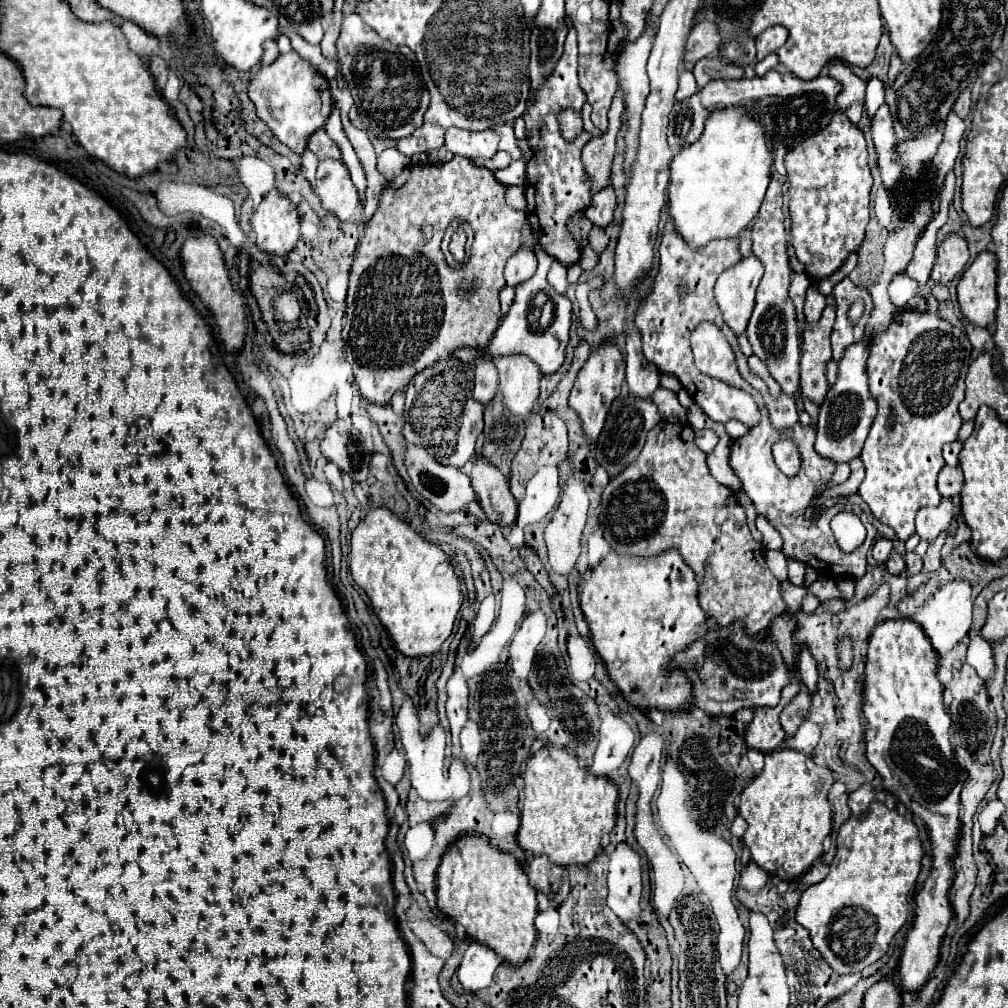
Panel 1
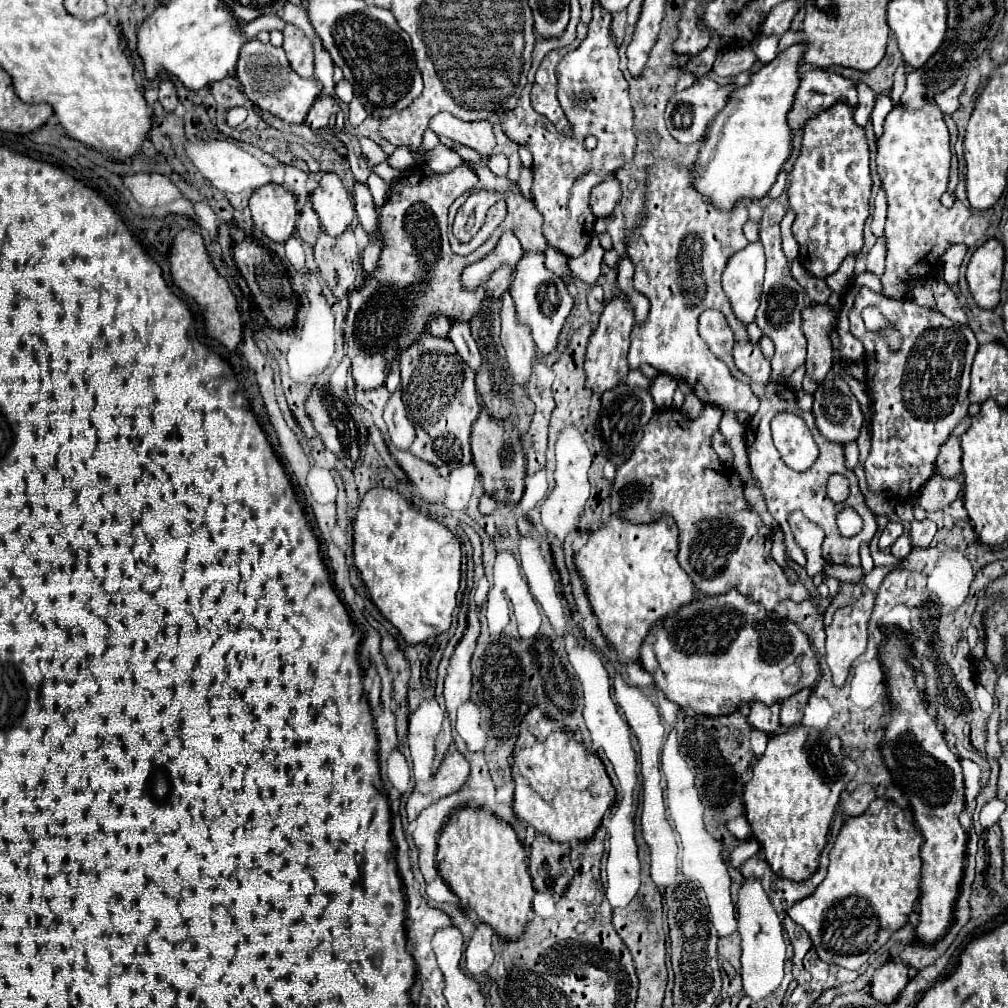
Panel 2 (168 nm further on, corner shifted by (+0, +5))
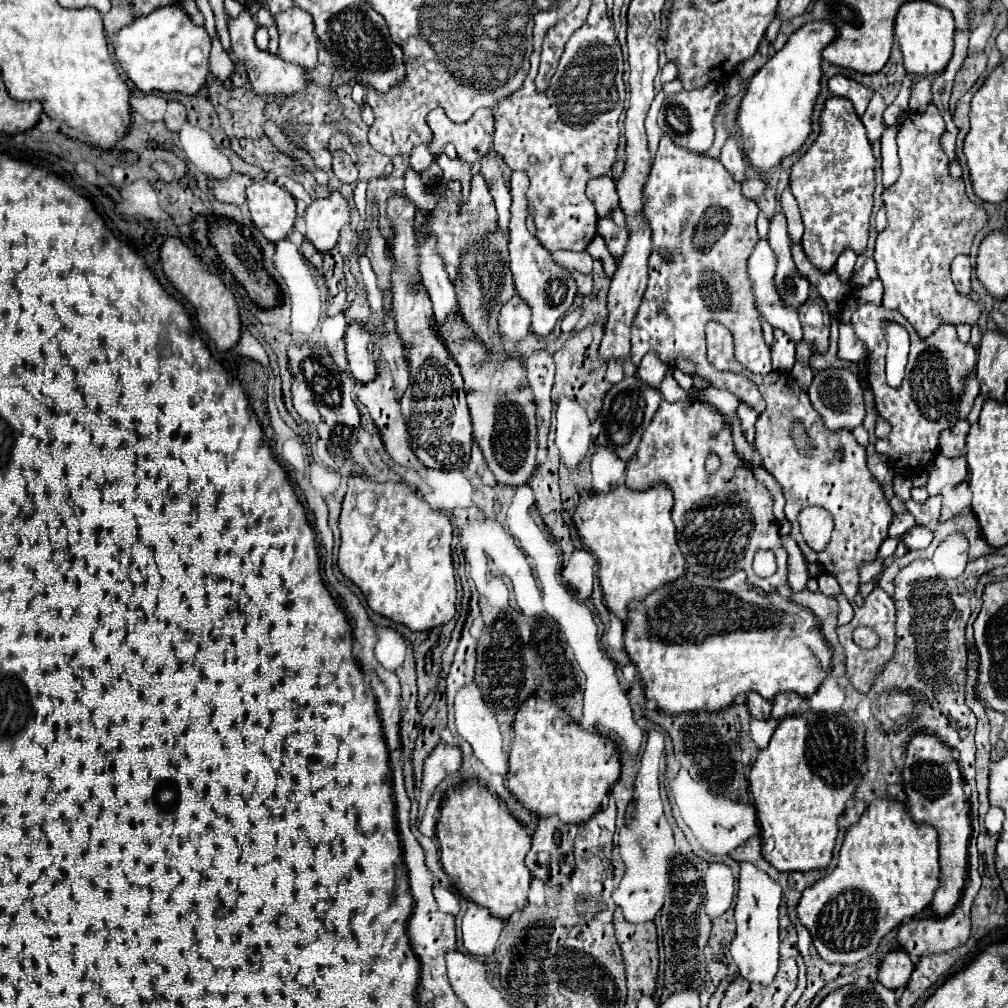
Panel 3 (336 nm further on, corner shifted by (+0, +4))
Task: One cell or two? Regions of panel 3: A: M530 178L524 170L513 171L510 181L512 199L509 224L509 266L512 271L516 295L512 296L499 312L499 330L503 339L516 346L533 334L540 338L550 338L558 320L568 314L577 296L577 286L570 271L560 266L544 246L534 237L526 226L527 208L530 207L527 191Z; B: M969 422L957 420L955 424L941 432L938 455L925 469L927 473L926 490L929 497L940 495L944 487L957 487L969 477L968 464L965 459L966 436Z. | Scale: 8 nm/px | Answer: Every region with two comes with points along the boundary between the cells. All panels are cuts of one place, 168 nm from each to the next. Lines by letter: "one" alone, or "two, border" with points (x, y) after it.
A: two, border (516, 295), (525, 302), (530, 310), (530, 331), (532, 333)
B: two, border (939, 454), (952, 459), (960, 456), (964, 457)

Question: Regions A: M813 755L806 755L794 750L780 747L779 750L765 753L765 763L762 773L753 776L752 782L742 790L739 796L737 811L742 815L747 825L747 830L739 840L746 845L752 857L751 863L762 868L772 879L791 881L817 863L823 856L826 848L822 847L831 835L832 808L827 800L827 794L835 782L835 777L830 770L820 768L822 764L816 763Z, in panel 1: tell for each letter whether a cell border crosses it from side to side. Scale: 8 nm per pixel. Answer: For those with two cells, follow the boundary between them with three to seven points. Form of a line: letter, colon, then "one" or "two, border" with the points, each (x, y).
A: one

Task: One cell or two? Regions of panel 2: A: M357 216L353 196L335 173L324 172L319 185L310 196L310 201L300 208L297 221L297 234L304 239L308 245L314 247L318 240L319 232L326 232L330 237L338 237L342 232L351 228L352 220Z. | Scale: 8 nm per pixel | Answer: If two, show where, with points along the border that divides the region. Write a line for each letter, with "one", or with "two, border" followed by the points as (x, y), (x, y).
A: two, border (311, 201), (311, 208), (317, 216), (319, 227), (322, 230)

